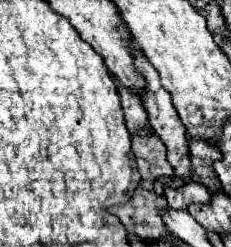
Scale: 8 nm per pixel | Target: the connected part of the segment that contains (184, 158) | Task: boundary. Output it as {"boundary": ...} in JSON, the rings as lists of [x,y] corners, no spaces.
{"boundary":[[[131,48],[131,54],[133,54],[133,60],[135,60],[135,66],[139,70],[139,74],[143,76],[145,80],[145,88],[139,92],[139,98],[143,102],[143,108],[147,110],[149,114],[149,124],[151,124],[151,130],[163,140],[163,144],[167,146],[167,160],[169,164],[175,168],[175,174],[189,180],[189,174],[191,174],[191,164],[189,164],[189,148],[187,148],[187,132],[185,132],[185,126],[181,124],[173,104],[171,104],[171,96],[169,92],[161,86],[159,82],[159,74],[157,70],[149,64],[149,60],[143,56],[141,50],[137,48]]]}

